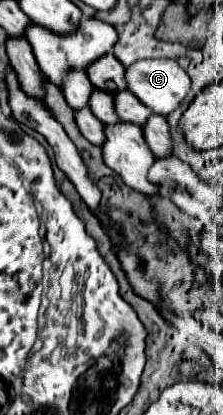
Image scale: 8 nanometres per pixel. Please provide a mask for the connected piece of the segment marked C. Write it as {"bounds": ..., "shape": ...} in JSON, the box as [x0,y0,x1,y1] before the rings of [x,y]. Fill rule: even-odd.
{"bounds":[126,59,192,117],"shape":[[[172,59],[136,61],[134,65],[126,67],[126,83],[128,83],[130,93],[134,93],[148,109],[152,109],[154,113],[158,113],[162,117],[168,117],[174,109],[178,109],[182,105],[182,101],[186,99],[190,85],[192,85],[188,73]]]}

